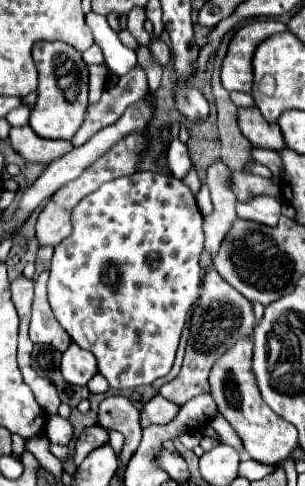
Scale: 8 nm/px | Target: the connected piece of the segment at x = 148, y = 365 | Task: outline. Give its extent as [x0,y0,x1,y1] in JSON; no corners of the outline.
[48,172,204,388]

